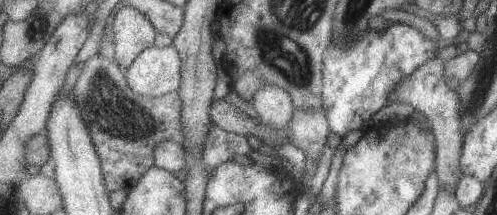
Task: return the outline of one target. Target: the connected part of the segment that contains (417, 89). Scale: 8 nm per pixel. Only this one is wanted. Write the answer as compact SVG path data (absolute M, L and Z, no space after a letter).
M435 58L421 64L415 72L404 79L390 93L389 102L410 103L417 112L429 119L436 139L436 174L441 190L453 194L459 180L464 176L460 166L460 157L464 142L464 131L461 119L461 96L452 90L444 78L444 62Z

